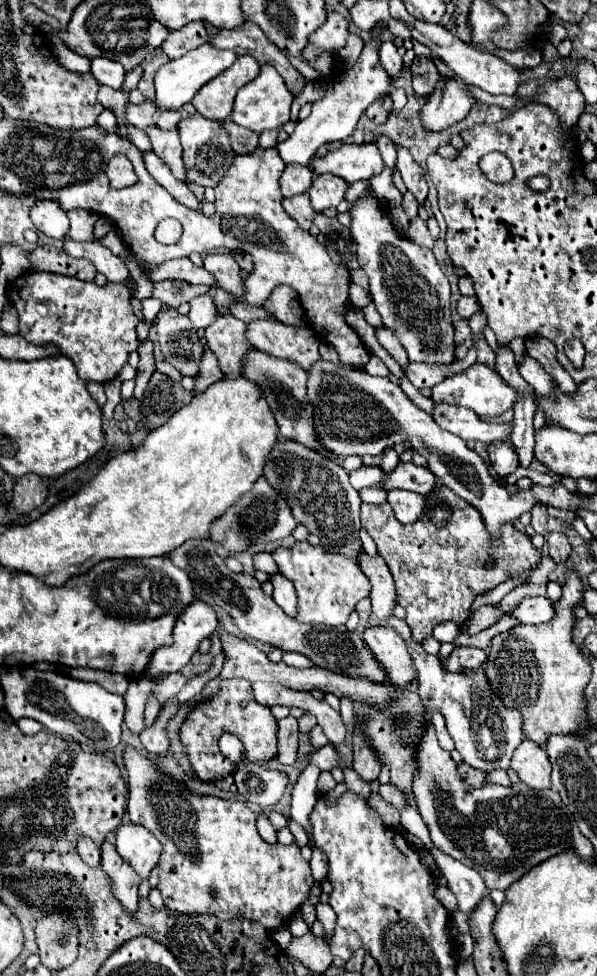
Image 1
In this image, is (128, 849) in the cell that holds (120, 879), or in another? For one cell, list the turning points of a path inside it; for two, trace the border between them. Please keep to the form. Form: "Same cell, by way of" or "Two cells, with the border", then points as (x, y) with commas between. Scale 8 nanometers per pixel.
Two cells, with the border (114, 845), (117, 853), (124, 859), (124, 862), (129, 863), (133, 871), (140, 877), (140, 881)

